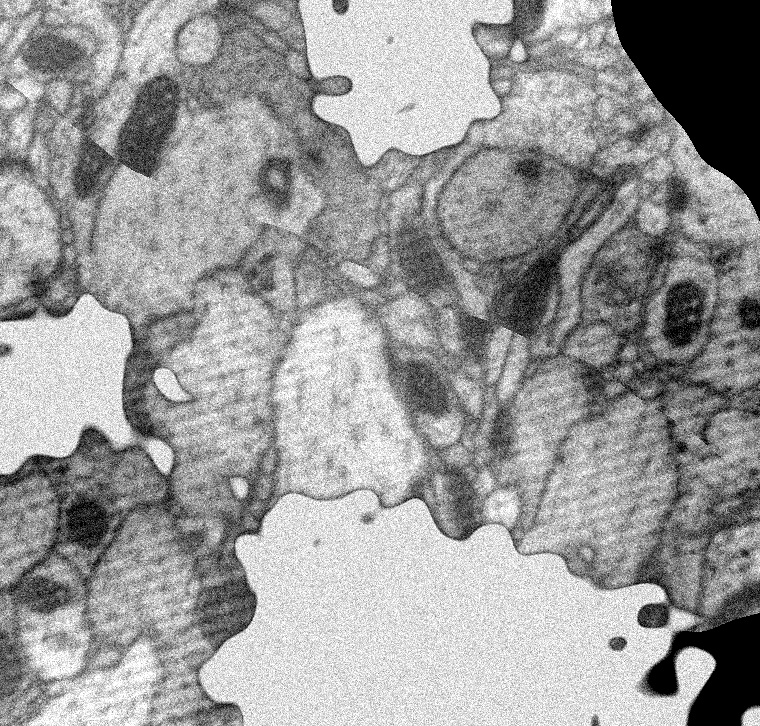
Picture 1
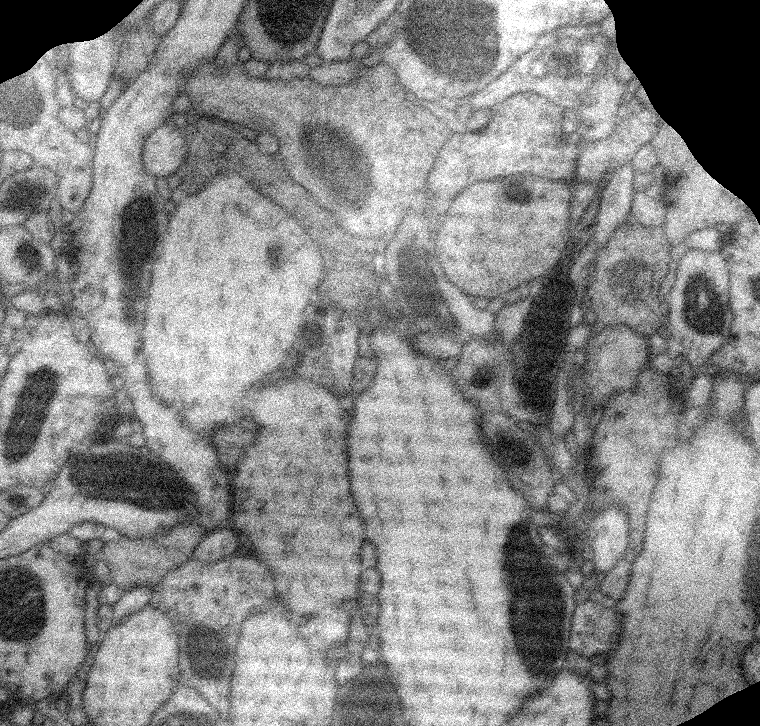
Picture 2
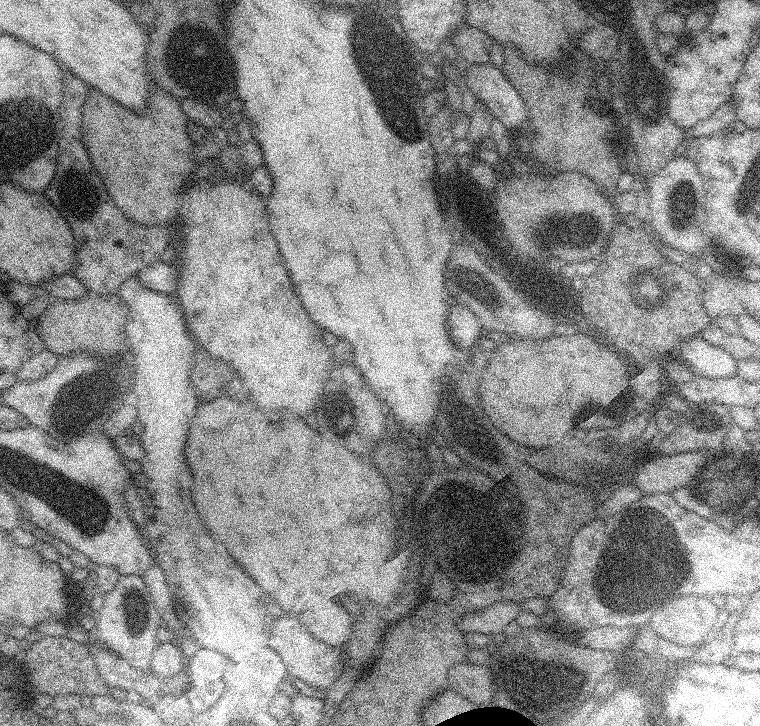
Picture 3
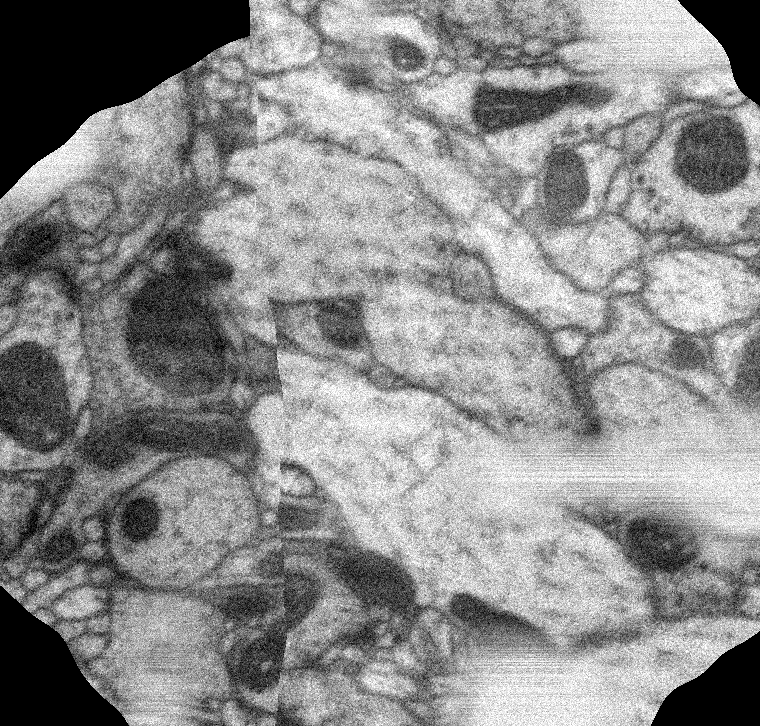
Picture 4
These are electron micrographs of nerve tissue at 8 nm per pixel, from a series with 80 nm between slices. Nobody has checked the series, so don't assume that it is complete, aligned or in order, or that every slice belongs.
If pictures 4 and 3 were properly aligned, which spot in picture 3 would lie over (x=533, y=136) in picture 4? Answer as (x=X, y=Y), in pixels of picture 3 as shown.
(x=74, y=466)

